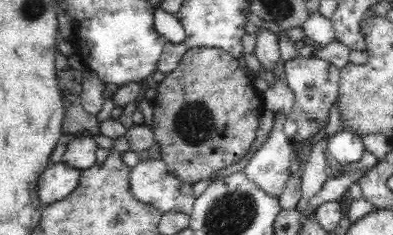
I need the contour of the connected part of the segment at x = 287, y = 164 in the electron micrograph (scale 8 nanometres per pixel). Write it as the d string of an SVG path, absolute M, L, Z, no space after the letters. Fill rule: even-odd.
M284 117L274 121L263 145L254 152L243 169L246 179L259 187L264 194L279 200L291 180L291 139L283 134Z

